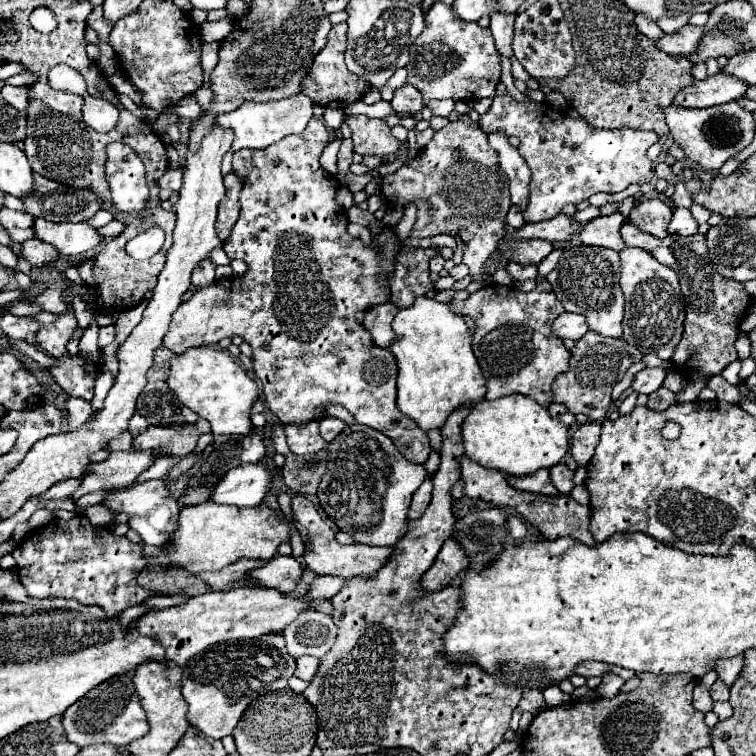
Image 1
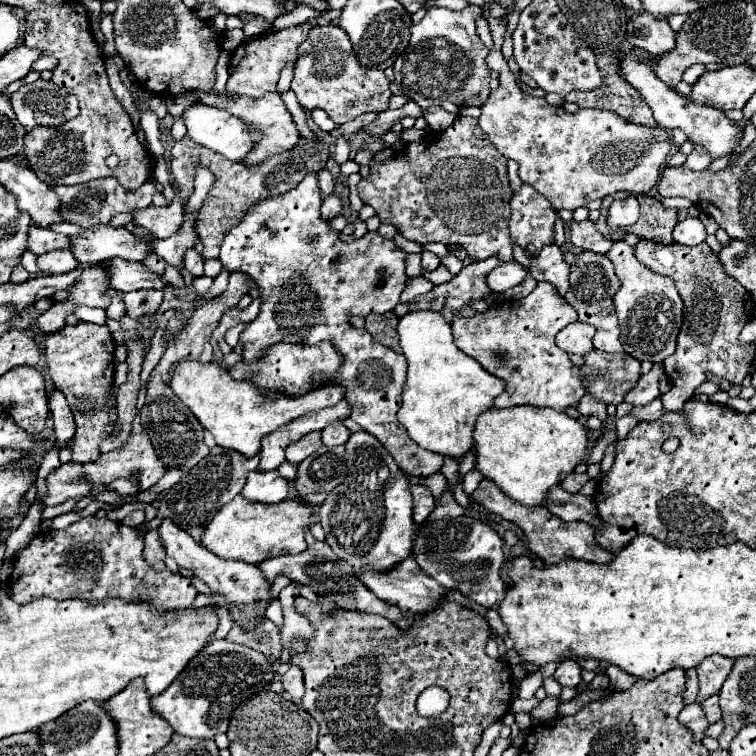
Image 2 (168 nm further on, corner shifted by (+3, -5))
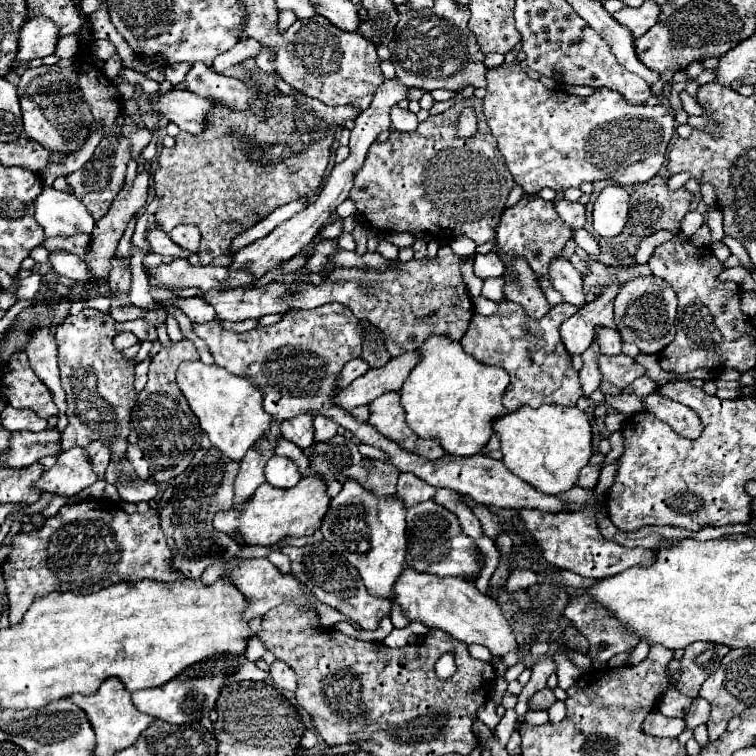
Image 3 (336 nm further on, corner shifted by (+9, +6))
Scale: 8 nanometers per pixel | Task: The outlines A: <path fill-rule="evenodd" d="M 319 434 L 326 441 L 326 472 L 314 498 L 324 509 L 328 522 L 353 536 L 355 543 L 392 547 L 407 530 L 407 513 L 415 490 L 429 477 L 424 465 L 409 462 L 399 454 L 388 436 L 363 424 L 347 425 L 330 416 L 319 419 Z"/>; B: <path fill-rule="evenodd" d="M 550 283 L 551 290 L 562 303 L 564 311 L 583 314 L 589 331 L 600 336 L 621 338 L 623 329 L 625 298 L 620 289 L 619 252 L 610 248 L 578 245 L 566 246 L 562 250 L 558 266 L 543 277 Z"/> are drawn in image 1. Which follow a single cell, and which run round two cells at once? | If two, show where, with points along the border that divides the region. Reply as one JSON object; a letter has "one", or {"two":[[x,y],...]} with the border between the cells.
{"A":{"two":[[347,425],[337,434],[327,443]]},"B":"one"}

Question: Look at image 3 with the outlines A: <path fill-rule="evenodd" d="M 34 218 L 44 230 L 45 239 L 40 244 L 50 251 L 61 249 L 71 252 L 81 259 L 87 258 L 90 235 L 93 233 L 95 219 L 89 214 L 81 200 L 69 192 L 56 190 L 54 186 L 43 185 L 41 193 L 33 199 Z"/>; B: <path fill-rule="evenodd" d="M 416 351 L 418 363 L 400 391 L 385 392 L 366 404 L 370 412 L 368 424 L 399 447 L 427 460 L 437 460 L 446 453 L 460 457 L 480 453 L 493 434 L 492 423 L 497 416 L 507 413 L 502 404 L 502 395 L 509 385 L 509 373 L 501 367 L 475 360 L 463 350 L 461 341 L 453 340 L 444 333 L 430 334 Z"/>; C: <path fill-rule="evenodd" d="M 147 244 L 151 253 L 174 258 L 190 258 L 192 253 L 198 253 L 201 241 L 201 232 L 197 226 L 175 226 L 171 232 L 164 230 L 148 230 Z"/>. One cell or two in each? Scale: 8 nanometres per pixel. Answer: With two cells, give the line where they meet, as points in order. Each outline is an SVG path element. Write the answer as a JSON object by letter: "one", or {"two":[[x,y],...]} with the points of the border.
{"A":{"two":[[89,235],[79,232],[72,235],[45,237]]},"B":{"two":[[399,392],[399,403],[404,411],[408,427],[421,437],[435,440],[446,452]]},"C":{"two":[[168,233],[180,247],[192,252]]}}

